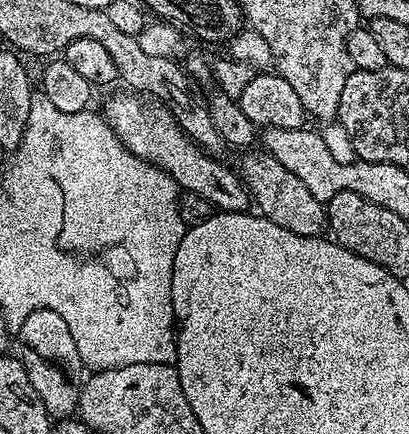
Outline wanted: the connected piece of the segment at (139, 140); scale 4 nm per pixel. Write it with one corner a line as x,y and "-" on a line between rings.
142,94
114,96
106,104
104,115
111,130
118,135
124,147
142,160
148,160
157,168
163,168
182,192
201,194
208,198
211,209
219,212
244,212
251,207
250,192
237,171
221,164
211,153
202,151
187,136
178,119
159,100

